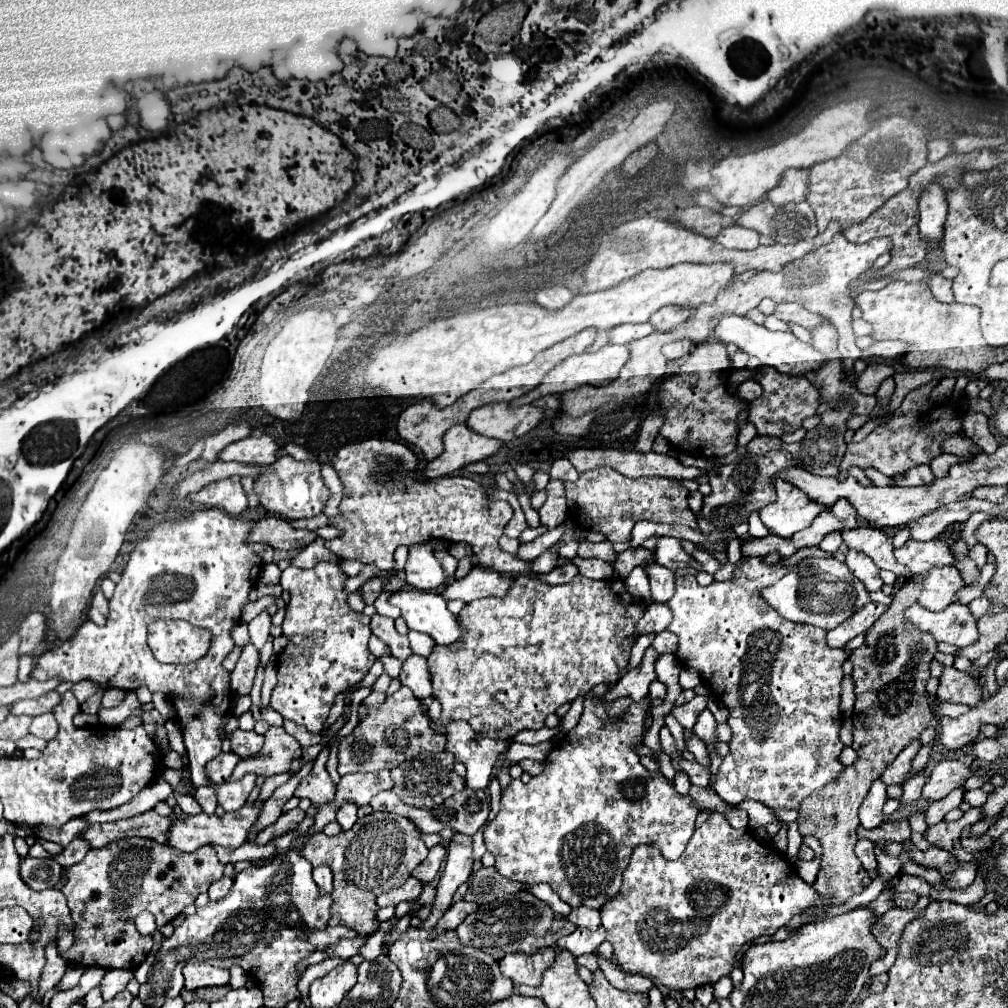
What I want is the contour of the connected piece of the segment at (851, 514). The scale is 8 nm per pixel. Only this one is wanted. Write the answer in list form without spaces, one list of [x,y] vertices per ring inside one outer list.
[[[846,499],[836,501],[836,503],[830,507],[830,513],[832,513],[834,517],[842,519],[842,527],[844,527],[844,529],[854,529],[854,527],[858,525],[858,521],[856,521],[856,511],[854,511],[854,507],[852,507]]]

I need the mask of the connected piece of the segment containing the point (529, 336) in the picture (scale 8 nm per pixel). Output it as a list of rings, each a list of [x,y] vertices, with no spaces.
[[[682,263],[668,269],[642,271],[614,289],[576,295],[562,311],[546,311],[538,303],[514,303],[432,321],[374,353],[362,371],[364,385],[396,399],[432,397],[438,407],[446,407],[472,391],[474,379],[488,379],[492,369],[524,365],[538,351],[588,327],[604,331],[622,323],[646,323],[652,313],[668,305],[698,309],[702,303],[714,303],[718,291],[732,285],[732,279],[734,269],[726,263]]]

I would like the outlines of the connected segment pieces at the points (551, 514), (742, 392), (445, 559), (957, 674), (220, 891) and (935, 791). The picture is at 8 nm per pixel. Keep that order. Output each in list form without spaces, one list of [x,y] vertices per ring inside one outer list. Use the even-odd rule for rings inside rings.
[[[550,479],[550,483],[546,485],[548,491],[548,499],[546,503],[538,509],[540,513],[540,521],[546,529],[554,529],[556,525],[566,521],[566,497],[564,497],[564,487],[562,481]]]
[[[749,379],[740,384],[737,388],[737,395],[746,402],[751,402],[762,395],[762,387],[753,379]]]
[[[438,551],[438,553],[436,553],[436,557],[440,559],[440,565],[444,567],[446,577],[452,577],[452,575],[454,575],[454,571],[456,571],[456,567],[458,567],[458,559],[456,559],[456,557],[452,557],[448,551]]]
[[[946,667],[944,675],[940,677],[940,687],[936,697],[940,701],[948,701],[948,703],[964,703],[974,707],[980,699],[980,685],[966,673],[954,669],[954,667]]]
[[[222,877],[222,879],[218,879],[218,881],[214,881],[210,885],[208,897],[210,899],[220,899],[220,897],[224,897],[230,891],[230,887],[232,887],[232,879],[230,877]]]
[[[956,759],[942,761],[932,769],[932,773],[922,789],[922,797],[926,801],[938,801],[938,799],[946,797],[950,791],[958,789],[970,775],[972,775],[972,771],[964,763],[960,763]]]

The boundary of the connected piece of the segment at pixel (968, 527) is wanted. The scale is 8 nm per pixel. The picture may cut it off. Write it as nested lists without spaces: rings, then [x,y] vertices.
[[[975,512],[965,522],[961,530],[961,539],[964,540],[969,548],[977,544],[975,531],[986,520],[990,520],[991,515],[984,512]]]

